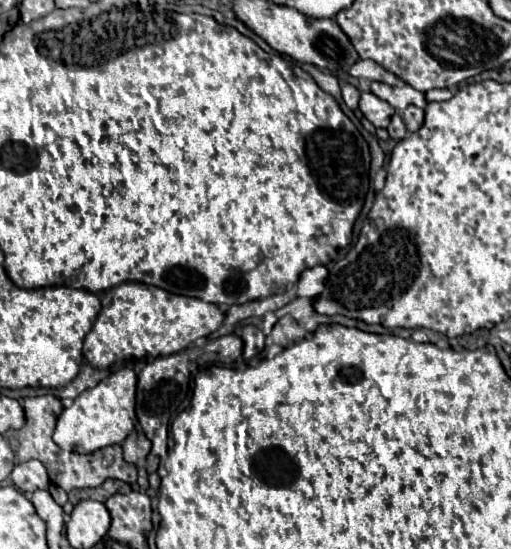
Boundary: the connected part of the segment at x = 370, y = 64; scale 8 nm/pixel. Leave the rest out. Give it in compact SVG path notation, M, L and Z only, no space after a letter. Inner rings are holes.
M359 60L355 66L351 66L349 74L355 76L355 78L367 78L367 80L377 80L377 82L387 82L391 86L399 86L403 82L395 74L387 72L383 66L379 66L373 60Z

